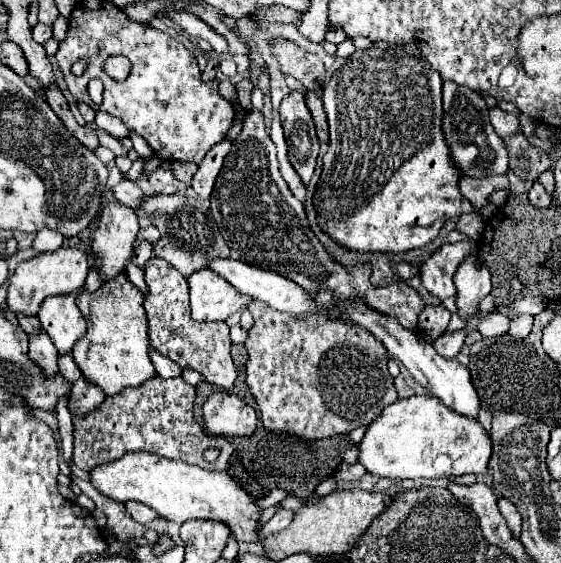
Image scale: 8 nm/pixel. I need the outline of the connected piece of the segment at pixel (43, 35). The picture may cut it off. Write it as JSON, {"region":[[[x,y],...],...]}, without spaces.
{"region":[[[37,23],[37,25],[33,27],[33,39],[35,39],[39,45],[45,45],[51,37],[53,37],[53,33],[51,33],[51,25]]]}

